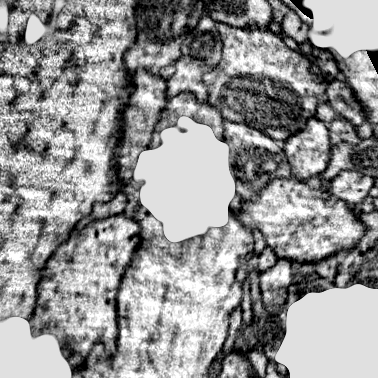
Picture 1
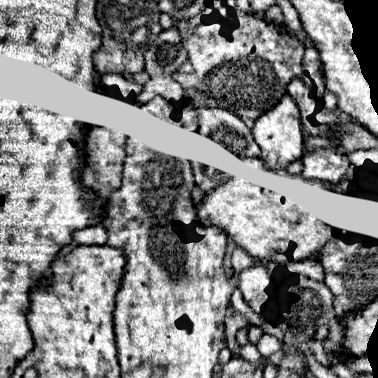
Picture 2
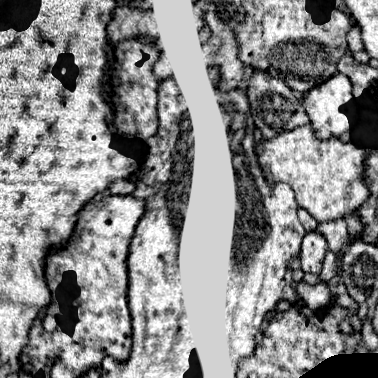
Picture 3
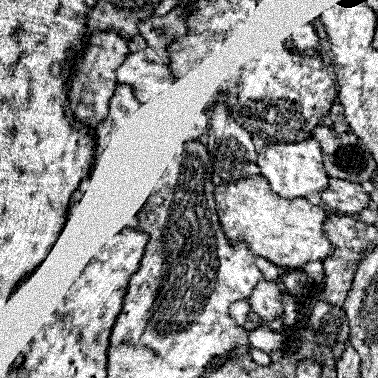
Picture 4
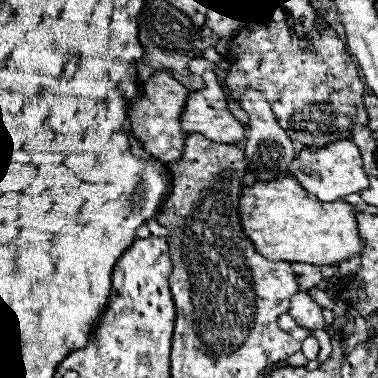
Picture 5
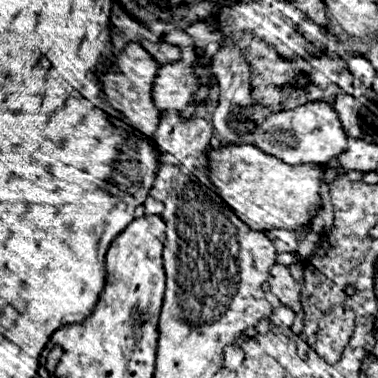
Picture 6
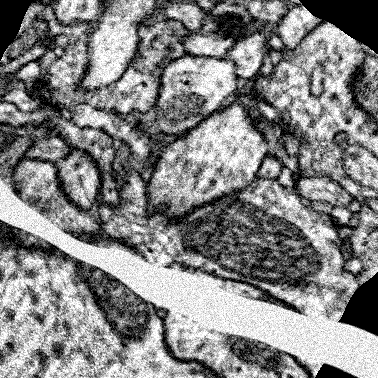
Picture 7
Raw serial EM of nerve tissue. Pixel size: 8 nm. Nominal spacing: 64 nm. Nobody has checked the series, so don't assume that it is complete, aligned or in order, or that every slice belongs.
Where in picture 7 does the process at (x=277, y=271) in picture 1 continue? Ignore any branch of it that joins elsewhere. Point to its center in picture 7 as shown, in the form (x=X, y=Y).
(x=312, y=189)

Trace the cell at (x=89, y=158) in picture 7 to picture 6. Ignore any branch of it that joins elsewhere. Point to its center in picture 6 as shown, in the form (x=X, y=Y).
(x=174, y=91)

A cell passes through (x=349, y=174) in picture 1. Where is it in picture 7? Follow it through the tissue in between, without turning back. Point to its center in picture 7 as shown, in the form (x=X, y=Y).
(x=250, y=53)

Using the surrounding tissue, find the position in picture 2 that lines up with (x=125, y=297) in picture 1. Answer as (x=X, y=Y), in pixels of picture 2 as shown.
(x=121, y=324)

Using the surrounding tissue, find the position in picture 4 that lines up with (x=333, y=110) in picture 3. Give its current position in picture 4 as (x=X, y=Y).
(x=301, y=170)

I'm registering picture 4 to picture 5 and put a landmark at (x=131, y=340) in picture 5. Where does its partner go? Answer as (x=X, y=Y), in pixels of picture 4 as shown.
(x=76, y=334)

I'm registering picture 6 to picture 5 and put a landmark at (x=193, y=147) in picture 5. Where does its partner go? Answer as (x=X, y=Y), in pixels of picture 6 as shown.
(x=170, y=121)

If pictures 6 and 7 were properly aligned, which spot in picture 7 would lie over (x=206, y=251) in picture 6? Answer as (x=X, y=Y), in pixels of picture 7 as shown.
(x=242, y=238)

